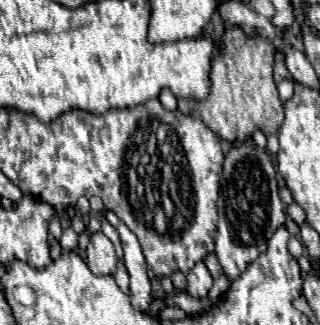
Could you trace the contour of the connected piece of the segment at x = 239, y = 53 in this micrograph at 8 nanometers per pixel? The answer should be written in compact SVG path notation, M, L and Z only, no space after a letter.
M228 26L220 38L220 50L212 60L212 86L204 100L180 100L178 110L200 118L214 134L228 142L242 142L254 130L276 134L284 120L282 102L272 80L274 48L256 32L244 32L240 26Z

